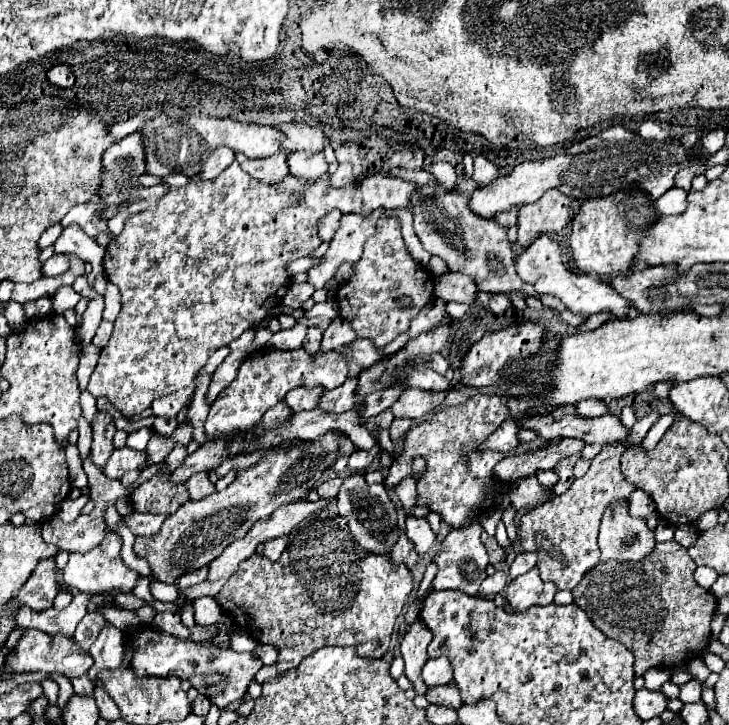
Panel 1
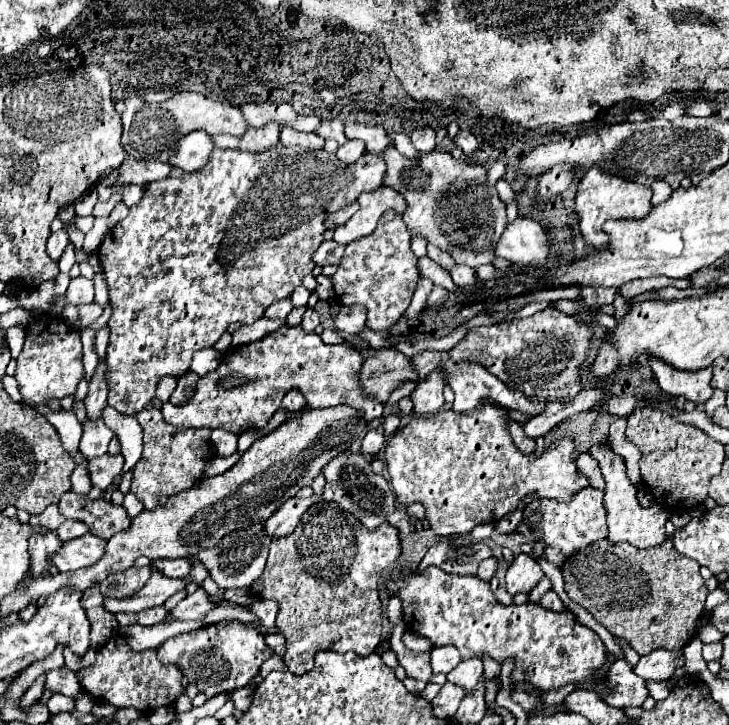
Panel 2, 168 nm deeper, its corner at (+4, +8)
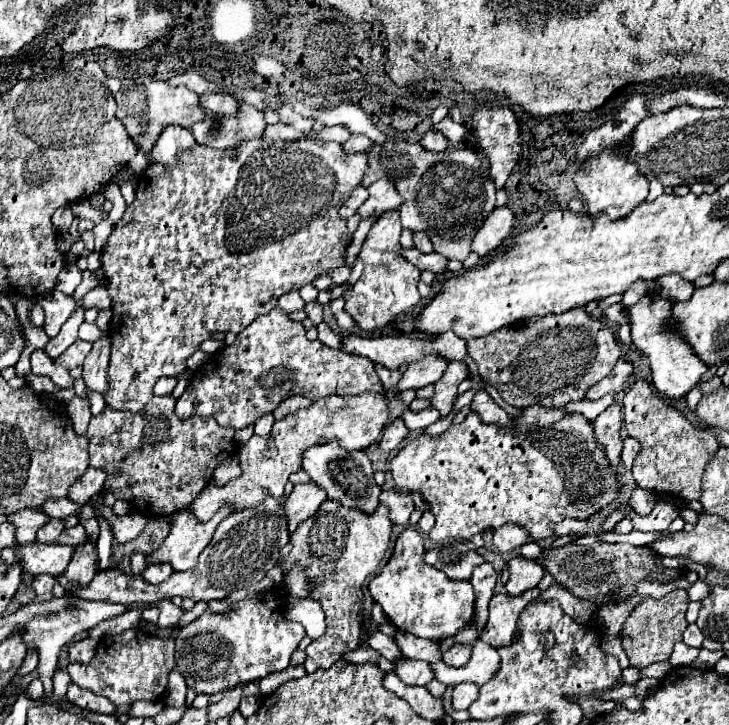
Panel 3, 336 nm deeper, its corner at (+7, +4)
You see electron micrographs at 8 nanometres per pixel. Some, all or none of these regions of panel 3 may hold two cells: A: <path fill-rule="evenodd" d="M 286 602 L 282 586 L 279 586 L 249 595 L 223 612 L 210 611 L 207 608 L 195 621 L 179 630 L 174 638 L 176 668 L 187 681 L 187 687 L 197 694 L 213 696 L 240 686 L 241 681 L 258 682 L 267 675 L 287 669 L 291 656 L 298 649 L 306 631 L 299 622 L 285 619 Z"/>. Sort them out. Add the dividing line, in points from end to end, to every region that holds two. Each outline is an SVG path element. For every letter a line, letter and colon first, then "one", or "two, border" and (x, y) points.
A: one

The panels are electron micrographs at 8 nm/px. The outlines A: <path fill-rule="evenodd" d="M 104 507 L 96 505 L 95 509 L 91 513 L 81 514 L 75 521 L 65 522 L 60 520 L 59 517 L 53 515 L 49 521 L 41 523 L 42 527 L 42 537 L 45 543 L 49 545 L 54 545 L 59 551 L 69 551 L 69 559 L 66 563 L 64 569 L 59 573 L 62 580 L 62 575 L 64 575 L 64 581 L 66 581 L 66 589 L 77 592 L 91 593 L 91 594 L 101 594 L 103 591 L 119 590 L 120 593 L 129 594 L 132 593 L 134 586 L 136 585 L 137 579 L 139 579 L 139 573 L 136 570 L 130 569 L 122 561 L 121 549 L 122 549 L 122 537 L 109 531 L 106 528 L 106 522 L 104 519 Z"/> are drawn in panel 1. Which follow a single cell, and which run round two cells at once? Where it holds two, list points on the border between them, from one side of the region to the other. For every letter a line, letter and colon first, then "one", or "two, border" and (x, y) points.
A: two, border (108, 529), (101, 540), (86, 552), (73, 551), (70, 553)

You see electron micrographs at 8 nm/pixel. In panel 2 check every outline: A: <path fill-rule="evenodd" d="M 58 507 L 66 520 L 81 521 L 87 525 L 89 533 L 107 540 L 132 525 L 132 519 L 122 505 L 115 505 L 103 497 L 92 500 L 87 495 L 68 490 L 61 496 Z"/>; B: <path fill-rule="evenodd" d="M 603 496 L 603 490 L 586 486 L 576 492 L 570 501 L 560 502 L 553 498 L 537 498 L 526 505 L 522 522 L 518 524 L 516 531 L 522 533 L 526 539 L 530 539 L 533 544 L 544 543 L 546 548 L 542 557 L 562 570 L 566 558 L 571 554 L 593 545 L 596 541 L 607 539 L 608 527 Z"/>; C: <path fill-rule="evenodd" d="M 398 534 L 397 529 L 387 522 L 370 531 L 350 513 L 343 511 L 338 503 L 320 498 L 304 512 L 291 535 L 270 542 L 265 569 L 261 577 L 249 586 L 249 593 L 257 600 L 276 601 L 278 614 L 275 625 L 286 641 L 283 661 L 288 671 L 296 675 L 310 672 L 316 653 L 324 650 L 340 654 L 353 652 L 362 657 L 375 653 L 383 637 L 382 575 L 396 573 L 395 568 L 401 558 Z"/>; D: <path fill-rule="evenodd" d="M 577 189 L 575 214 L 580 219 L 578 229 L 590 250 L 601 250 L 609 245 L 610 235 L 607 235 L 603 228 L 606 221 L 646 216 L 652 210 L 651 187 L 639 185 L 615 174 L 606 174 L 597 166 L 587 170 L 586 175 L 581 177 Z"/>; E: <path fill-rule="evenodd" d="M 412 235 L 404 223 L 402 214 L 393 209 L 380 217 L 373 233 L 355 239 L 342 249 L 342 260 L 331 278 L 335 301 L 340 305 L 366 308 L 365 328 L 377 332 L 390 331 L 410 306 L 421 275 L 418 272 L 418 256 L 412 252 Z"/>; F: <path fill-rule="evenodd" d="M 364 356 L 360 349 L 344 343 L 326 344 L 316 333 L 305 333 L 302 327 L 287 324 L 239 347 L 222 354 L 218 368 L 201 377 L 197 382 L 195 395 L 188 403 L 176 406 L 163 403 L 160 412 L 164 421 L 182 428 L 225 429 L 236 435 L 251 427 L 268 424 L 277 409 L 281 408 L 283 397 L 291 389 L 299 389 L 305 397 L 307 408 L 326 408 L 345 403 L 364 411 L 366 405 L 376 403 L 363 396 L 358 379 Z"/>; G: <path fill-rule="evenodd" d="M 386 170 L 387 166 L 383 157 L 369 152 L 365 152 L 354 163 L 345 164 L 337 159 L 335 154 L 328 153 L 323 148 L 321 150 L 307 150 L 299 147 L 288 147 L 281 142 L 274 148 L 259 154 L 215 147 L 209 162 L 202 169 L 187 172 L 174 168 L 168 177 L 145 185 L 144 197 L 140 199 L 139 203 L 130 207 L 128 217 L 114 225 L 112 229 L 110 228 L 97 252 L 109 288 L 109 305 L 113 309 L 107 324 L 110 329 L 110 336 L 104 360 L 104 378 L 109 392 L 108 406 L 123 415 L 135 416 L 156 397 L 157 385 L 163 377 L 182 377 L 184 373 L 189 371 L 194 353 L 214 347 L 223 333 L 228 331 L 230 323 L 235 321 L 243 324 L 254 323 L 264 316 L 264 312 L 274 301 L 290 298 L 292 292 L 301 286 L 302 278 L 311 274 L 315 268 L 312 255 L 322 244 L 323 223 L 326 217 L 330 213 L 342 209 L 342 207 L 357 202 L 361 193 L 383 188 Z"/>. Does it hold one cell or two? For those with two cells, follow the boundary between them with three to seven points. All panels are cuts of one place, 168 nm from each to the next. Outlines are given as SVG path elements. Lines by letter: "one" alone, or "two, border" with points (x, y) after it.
A: one
B: one
C: one
D: one
E: one
F: one
G: one

